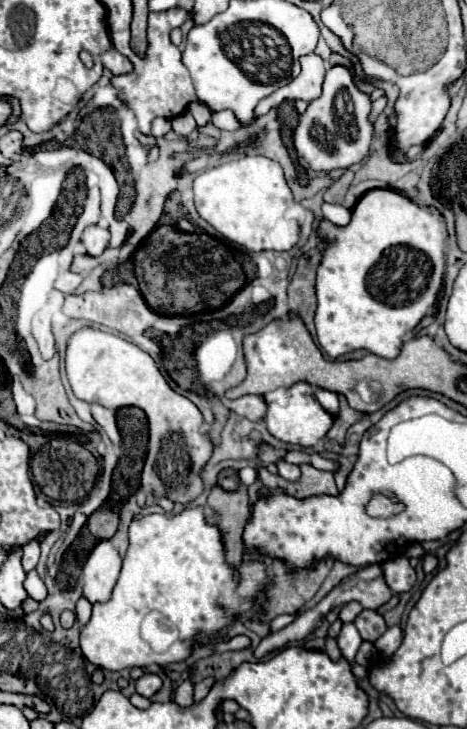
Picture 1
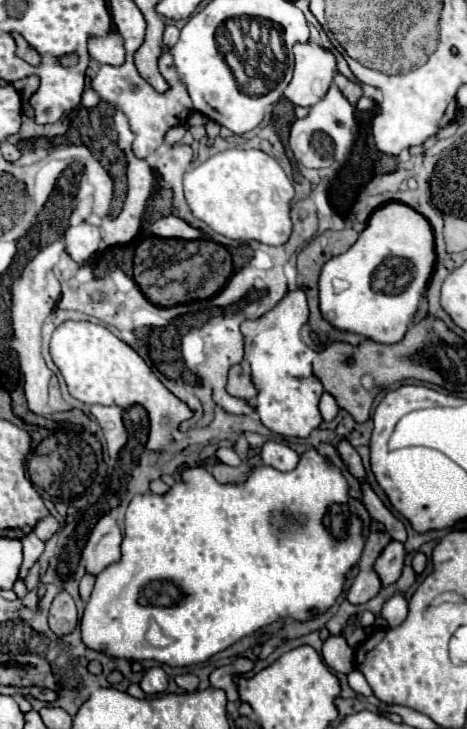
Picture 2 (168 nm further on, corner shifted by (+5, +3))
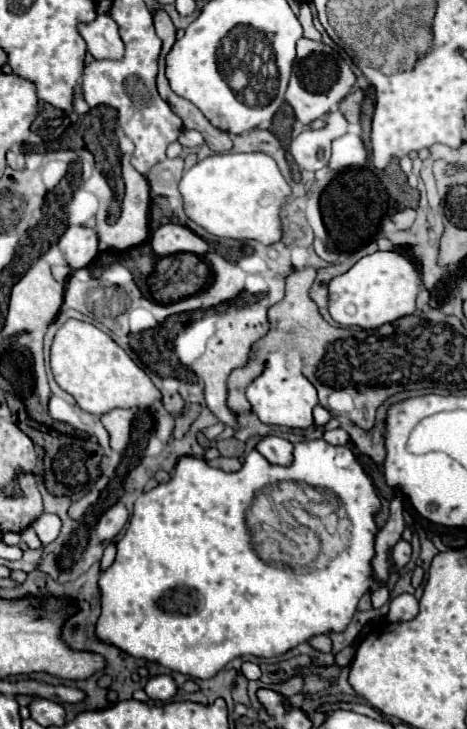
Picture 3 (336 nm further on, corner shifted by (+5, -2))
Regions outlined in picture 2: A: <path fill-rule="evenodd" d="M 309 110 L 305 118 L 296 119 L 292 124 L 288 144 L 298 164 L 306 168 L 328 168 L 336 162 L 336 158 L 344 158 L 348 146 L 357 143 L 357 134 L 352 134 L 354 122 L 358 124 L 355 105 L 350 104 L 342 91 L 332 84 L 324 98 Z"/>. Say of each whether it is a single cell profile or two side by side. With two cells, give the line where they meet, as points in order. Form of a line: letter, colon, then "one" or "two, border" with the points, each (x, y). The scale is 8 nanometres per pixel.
A: one

